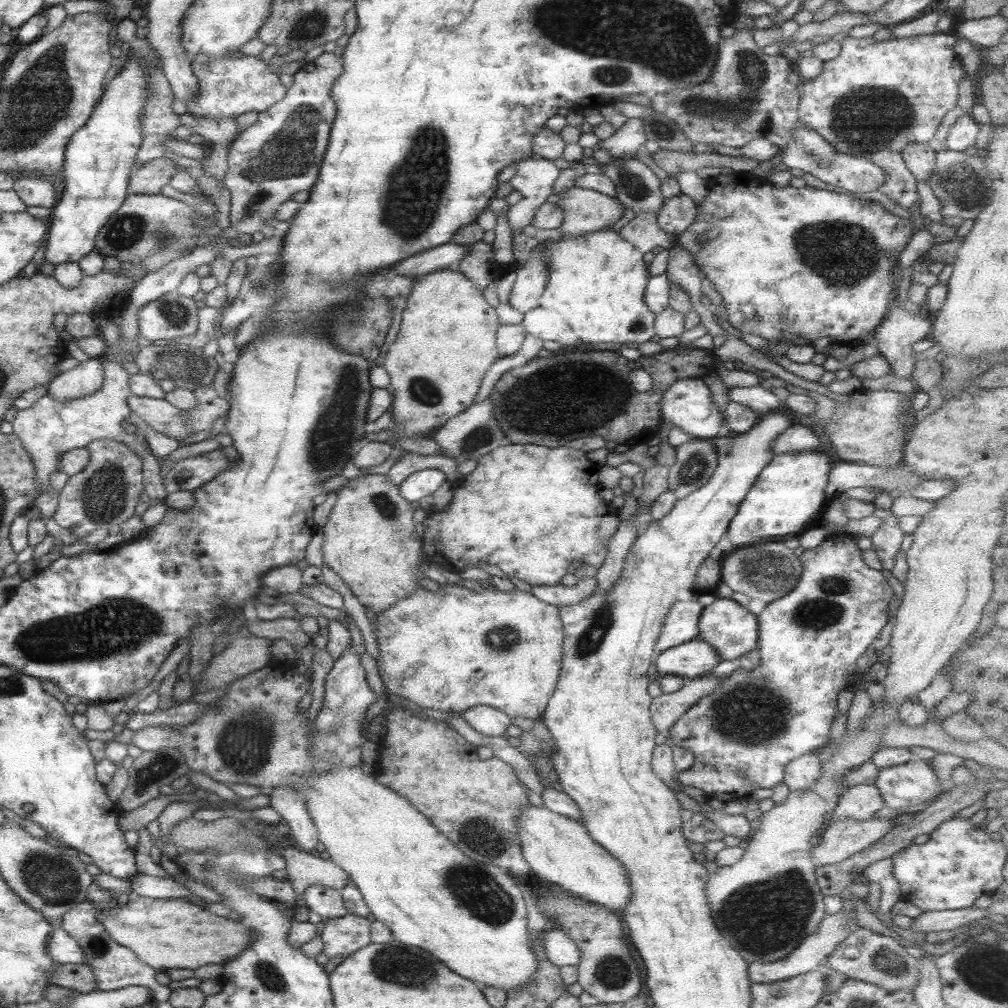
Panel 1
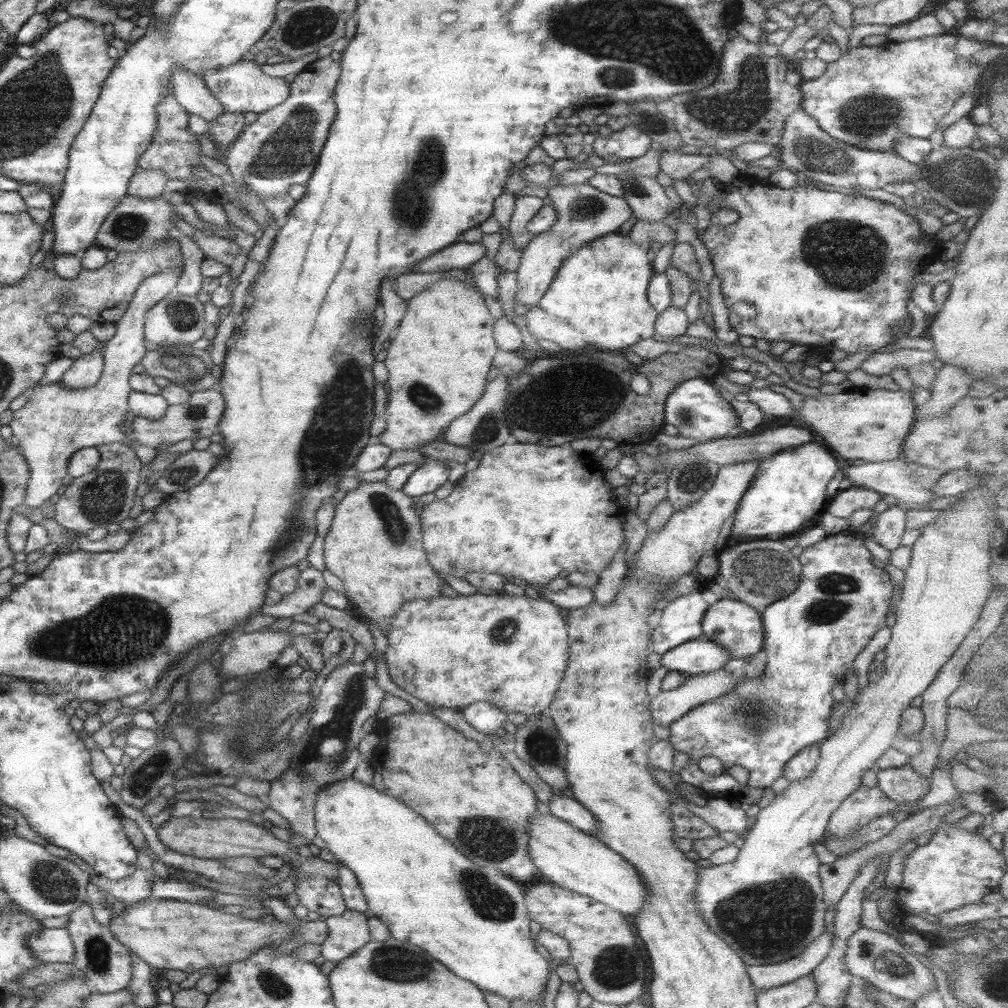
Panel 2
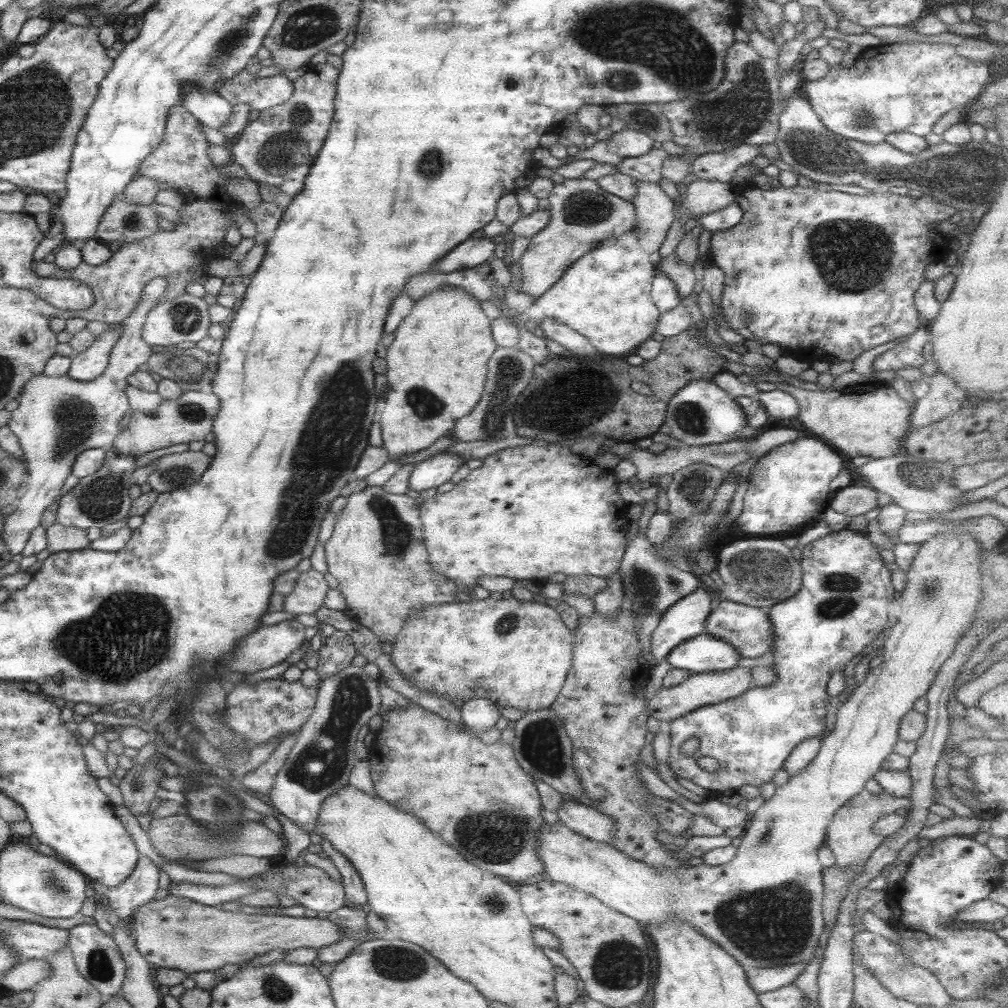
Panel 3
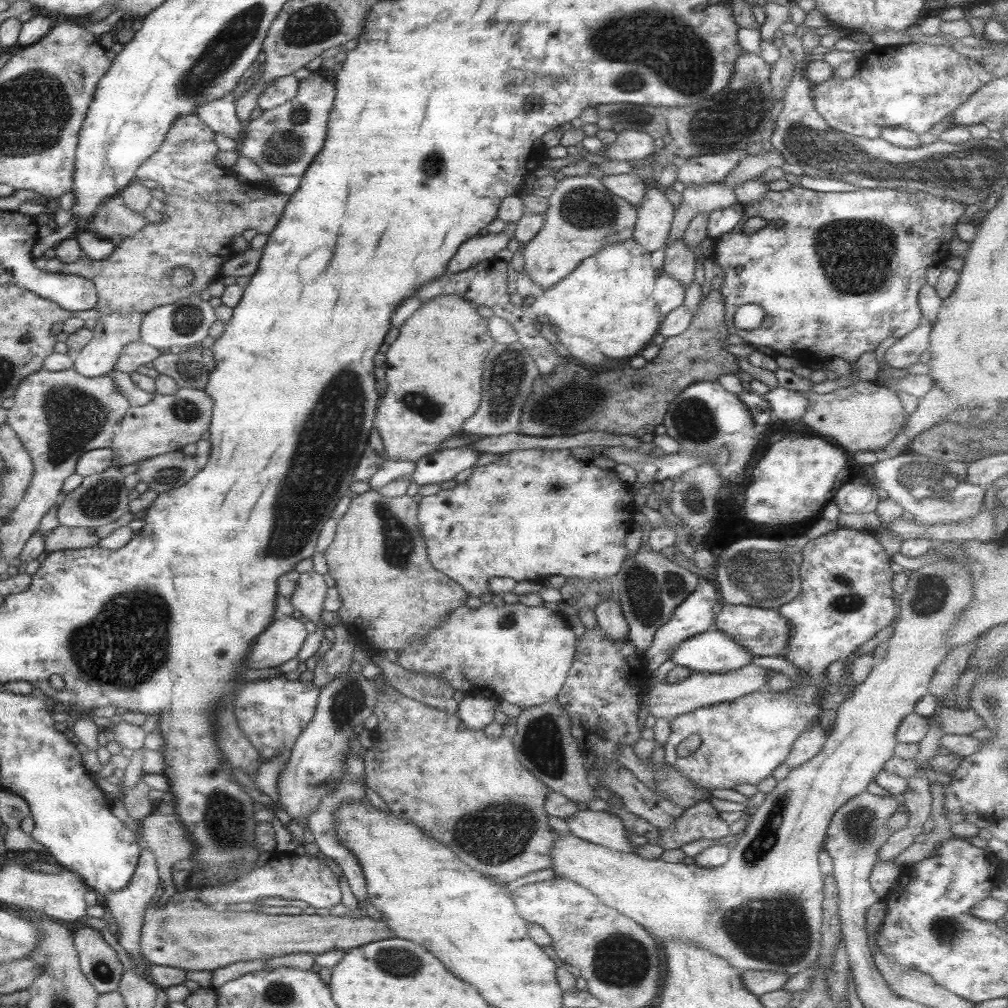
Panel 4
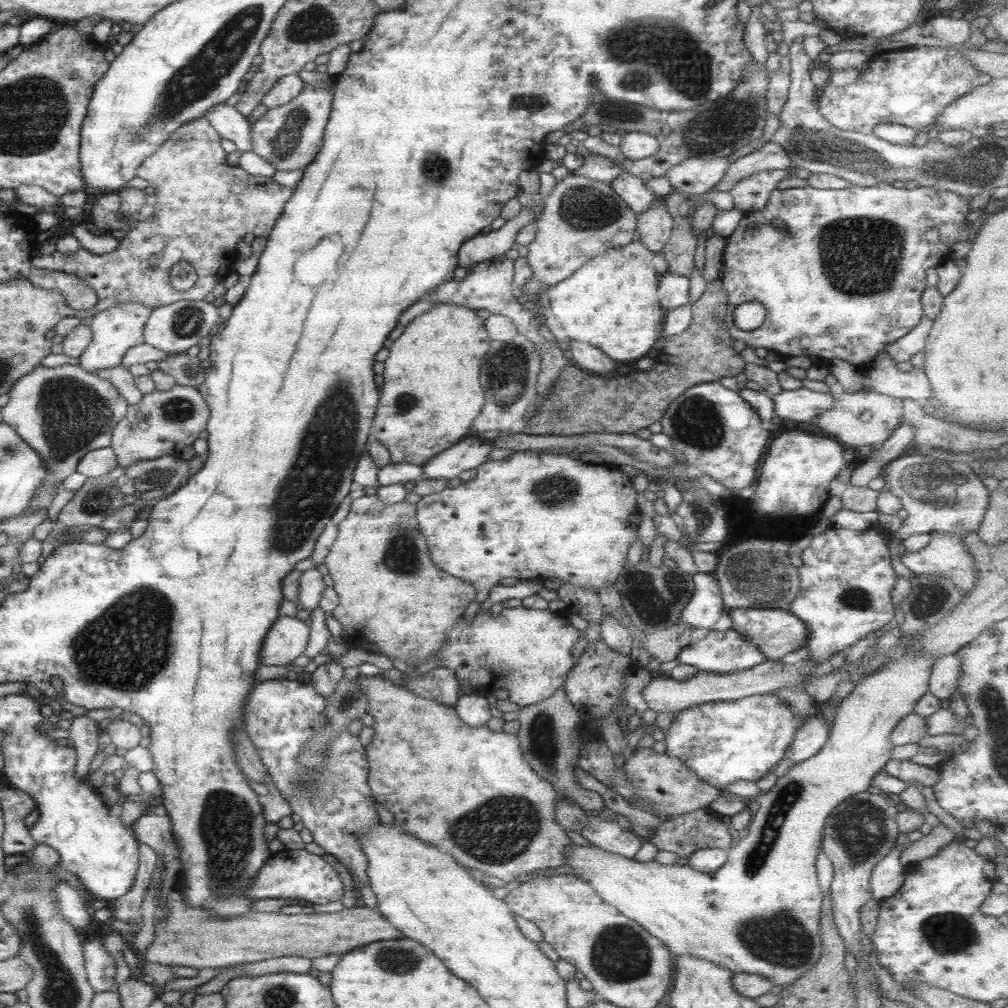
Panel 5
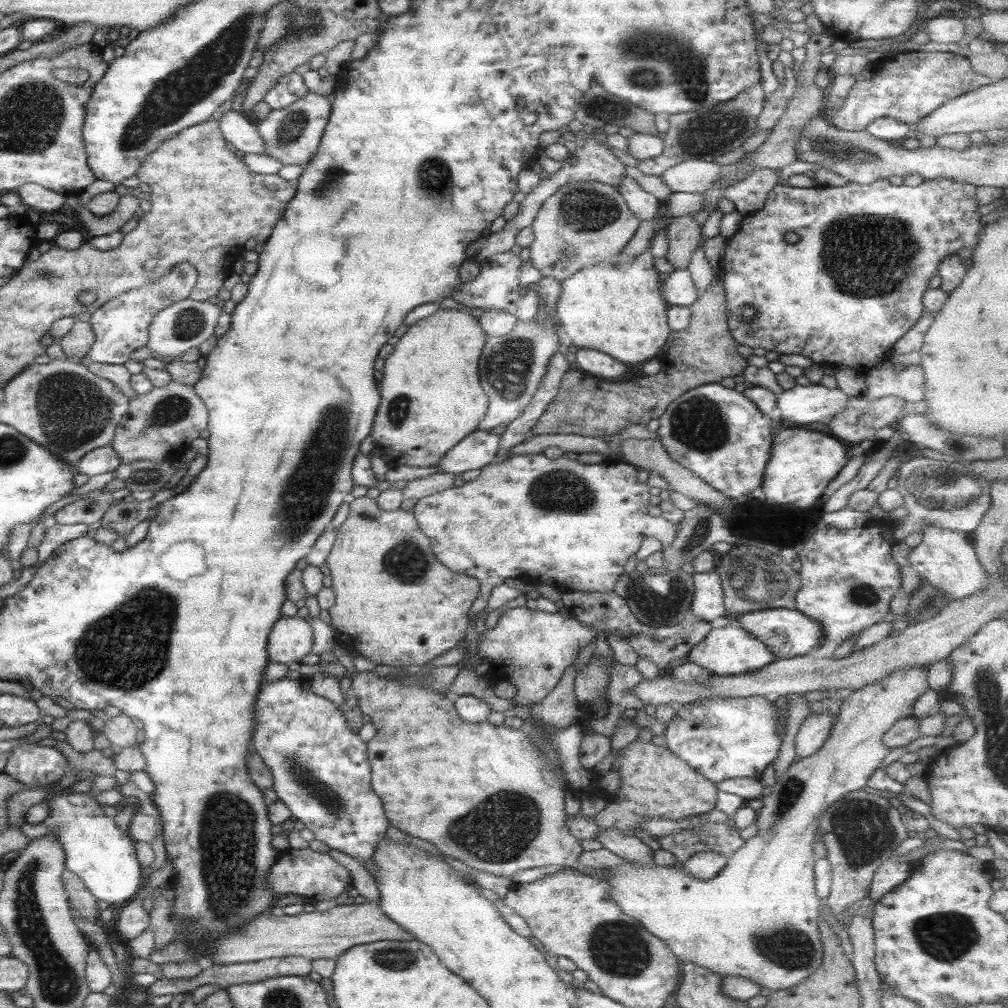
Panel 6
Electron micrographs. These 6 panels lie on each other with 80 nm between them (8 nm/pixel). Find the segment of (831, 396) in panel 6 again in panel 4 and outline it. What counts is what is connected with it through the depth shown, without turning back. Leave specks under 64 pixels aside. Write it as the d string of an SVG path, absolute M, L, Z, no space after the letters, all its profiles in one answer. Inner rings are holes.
M783 387L769 389L762 397L769 404L770 418L785 422L802 418L808 407L808 400L801 393Z

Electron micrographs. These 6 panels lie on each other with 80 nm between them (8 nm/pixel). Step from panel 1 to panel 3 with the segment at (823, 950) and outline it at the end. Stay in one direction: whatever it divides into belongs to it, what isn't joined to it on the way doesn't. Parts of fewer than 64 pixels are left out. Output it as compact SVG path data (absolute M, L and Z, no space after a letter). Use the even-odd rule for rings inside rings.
M810 960L789 966L751 967L744 970L744 973L747 977L747 984L755 994L771 992L772 989L781 988L783 985L793 982L809 962Z

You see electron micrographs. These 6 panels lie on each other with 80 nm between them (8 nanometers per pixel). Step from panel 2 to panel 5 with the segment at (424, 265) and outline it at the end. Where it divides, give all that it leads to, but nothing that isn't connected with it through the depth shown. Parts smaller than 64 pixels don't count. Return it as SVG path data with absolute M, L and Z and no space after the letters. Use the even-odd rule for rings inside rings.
M521 207L521 212L515 218L505 221L501 228L466 240L457 251L457 267L469 268L492 256L503 255L504 252L515 247L517 232L535 218L536 214L529 212L529 207Z

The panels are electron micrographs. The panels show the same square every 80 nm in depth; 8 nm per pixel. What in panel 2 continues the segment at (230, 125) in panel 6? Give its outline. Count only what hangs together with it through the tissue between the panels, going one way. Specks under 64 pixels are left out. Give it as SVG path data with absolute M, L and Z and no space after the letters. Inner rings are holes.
M176 68L170 76L171 95L187 114L211 122L222 115L219 101L210 93L204 82L190 72Z

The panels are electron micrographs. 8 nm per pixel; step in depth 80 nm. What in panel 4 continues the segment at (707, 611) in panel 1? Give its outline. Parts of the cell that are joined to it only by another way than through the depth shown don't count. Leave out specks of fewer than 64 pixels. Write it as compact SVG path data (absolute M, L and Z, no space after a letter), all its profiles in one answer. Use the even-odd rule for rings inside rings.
M723 604L715 614L713 628L729 636L739 647L745 648L751 656L778 657L785 653L785 645L789 641L790 624L776 610L750 607L747 605Z

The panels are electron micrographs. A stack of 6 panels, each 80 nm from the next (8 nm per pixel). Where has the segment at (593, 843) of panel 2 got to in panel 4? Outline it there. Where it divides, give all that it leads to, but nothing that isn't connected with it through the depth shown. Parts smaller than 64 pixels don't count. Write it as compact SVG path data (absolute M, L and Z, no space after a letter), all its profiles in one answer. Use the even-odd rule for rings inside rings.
M941 542L933 546L938 558L932 560L923 568L907 572L907 586L900 594L897 600L896 608L898 608L897 615L893 621L893 630L891 638L887 640L887 650L883 655L880 665L873 666L871 672L865 676L865 680L861 684L852 684L847 697L839 707L835 710L834 724L826 733L826 739L815 756L812 756L807 762L800 764L797 768L791 768L789 773L783 780L776 782L775 787L770 792L767 792L763 798L763 802L759 804L753 814L748 817L747 824L743 829L740 839L735 841L735 846L729 851L728 859L717 868L701 868L696 864L684 863L669 863L659 859L643 859L633 852L619 852L611 850L604 846L599 846L585 840L581 840L573 835L558 835L553 841L550 857L550 869L555 871L555 877L561 877L575 884L581 885L583 888L592 892L604 905L619 914L635 921L641 928L644 928L656 941L661 940L690 940L694 946L698 946L719 958L722 958L729 966L732 966L740 973L747 970L762 970L763 972L784 972L788 977L797 974L809 968L813 961L818 958L820 949L820 928L822 926L822 876L818 867L818 854L822 850L823 839L827 824L829 824L831 815L839 808L846 800L852 796L859 794L866 790L867 785L873 781L873 778L883 769L884 762L892 757L893 746L896 744L895 731L899 726L901 720L912 713L914 705L917 700L927 694L931 678L935 674L937 664L949 654L949 647L947 647L947 630L951 628L950 624L959 616L962 608L971 600L972 584L968 573L968 564L966 556L963 554L962 546L957 542Z

